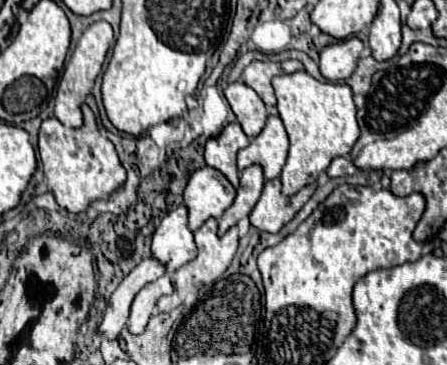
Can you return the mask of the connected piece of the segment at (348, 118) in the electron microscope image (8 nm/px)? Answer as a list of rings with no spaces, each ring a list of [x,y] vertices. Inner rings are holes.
[[[293,72],[273,78],[273,88],[277,94],[277,110],[289,134],[289,158],[281,172],[283,194],[293,196],[303,186],[315,182],[321,172],[325,172],[333,158],[347,156],[359,138],[357,108],[353,102],[353,92],[347,84],[339,82],[319,82],[307,72]]]

